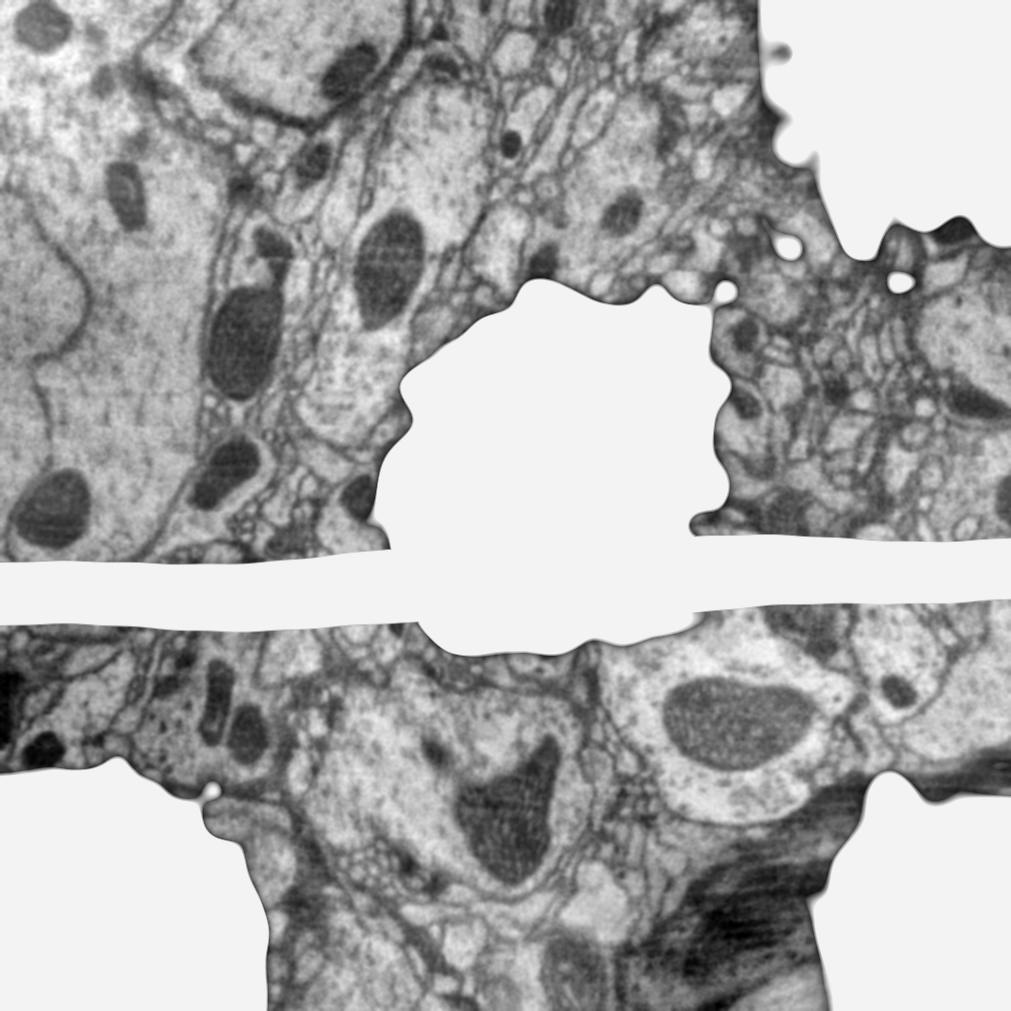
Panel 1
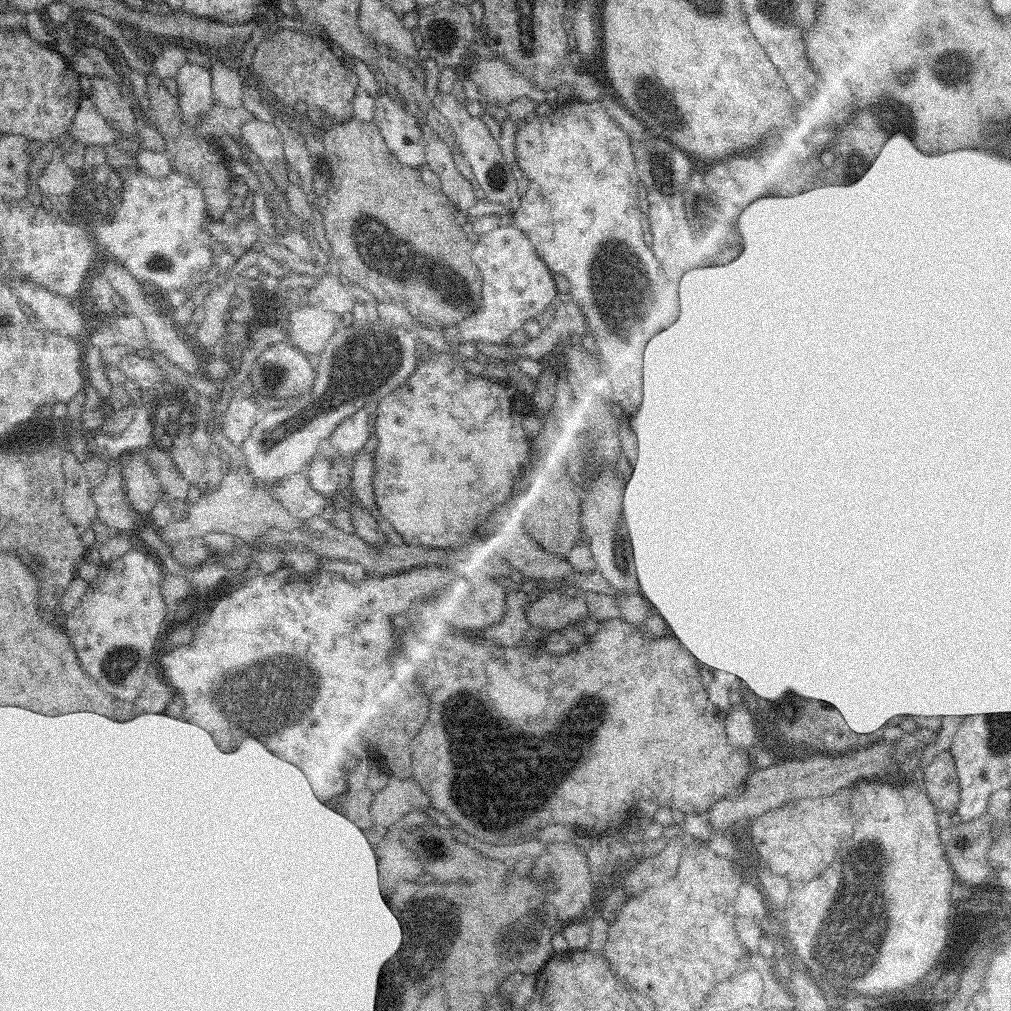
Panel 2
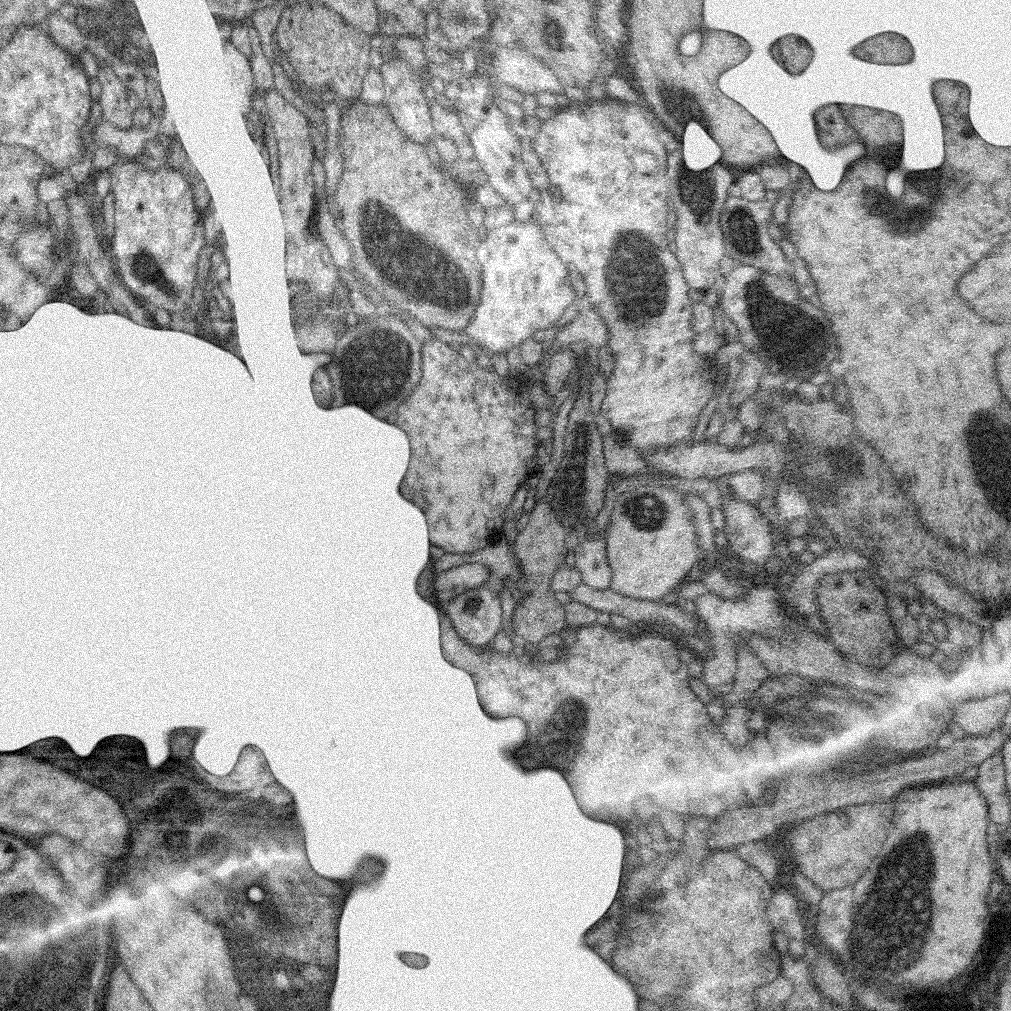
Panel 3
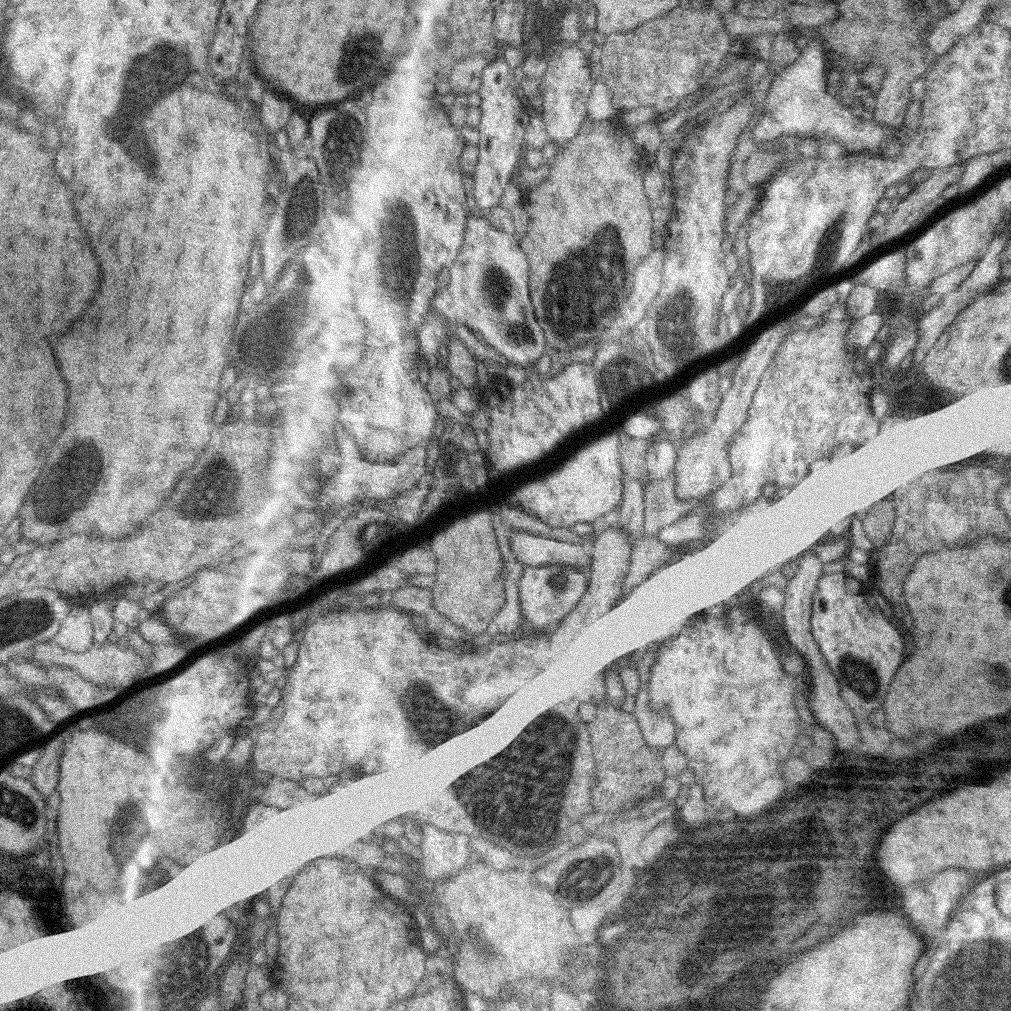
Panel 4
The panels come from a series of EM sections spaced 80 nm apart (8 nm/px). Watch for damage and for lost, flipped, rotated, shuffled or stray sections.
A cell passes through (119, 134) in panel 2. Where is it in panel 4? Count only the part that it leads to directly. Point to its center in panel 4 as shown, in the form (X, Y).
(885, 29)

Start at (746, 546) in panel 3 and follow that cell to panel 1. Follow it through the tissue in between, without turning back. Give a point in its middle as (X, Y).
(276, 510)

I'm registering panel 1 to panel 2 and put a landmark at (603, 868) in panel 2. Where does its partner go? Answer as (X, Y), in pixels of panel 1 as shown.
(425, 913)

